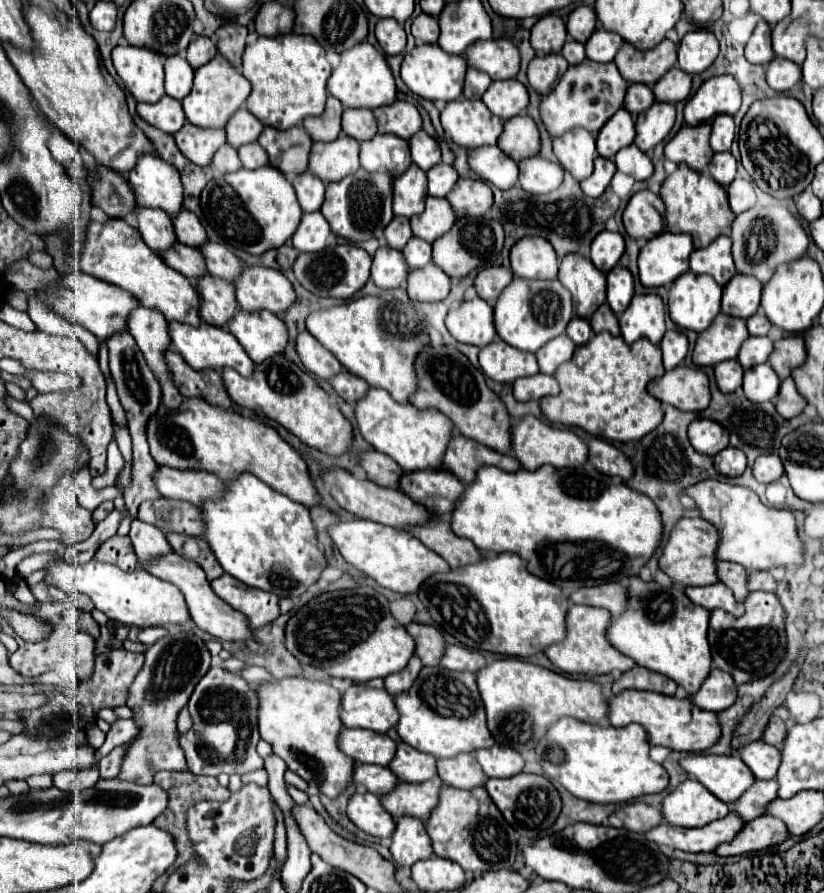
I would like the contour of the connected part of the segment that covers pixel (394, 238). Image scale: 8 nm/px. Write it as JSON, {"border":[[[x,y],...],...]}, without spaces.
{"border":[[[394,217],[390,221],[390,225],[384,229],[384,237],[386,237],[390,247],[402,249],[408,243],[408,239],[412,237],[412,229],[410,229],[410,223],[408,223],[408,217]]]}

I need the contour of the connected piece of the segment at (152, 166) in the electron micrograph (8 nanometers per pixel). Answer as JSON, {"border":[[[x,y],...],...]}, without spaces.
{"border":[[[148,153],[138,157],[134,169],[128,171],[128,183],[140,207],[158,207],[172,217],[182,209],[180,173],[160,157]]]}

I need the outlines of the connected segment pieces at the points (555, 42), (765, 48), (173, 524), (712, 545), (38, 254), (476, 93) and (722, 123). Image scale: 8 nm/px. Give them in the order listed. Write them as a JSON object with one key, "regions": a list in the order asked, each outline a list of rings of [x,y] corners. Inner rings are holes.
{"regions":[[[[555,14],[544,15],[532,27],[530,43],[536,51],[542,53],[560,53],[567,39],[567,29],[564,20]]],[[[758,21],[750,41],[746,43],[746,59],[750,63],[766,67],[772,61],[774,51],[772,51],[772,43],[770,43],[770,31],[772,29],[766,21]]],[[[170,497],[144,501],[138,509],[138,519],[158,527],[164,533],[172,531],[190,537],[200,537],[204,531],[200,509],[192,503],[170,499]]],[[[682,517],[670,531],[668,543],[658,559],[658,567],[678,585],[712,585],[718,581],[716,575],[716,547],[718,547],[718,531],[704,519],[688,519]]],[[[30,251],[28,259],[38,267],[50,267],[52,265],[52,257],[48,253],[44,253],[44,251]]],[[[468,67],[466,83],[464,83],[464,97],[480,99],[490,83],[492,83],[492,79],[486,73],[482,73],[482,71],[474,69],[474,67]]],[[[718,115],[712,123],[710,147],[714,151],[730,151],[734,139],[734,121],[730,115]]]]}

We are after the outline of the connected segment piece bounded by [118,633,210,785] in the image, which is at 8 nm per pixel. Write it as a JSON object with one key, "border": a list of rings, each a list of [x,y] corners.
{"border":[[[190,633],[166,635],[158,639],[146,651],[146,661],[138,677],[130,687],[128,707],[134,711],[134,719],[140,723],[140,735],[134,745],[130,745],[122,773],[118,779],[136,781],[142,785],[152,783],[156,771],[188,771],[184,751],[176,741],[176,715],[188,703],[194,685],[210,669],[210,651],[206,643]]]}

